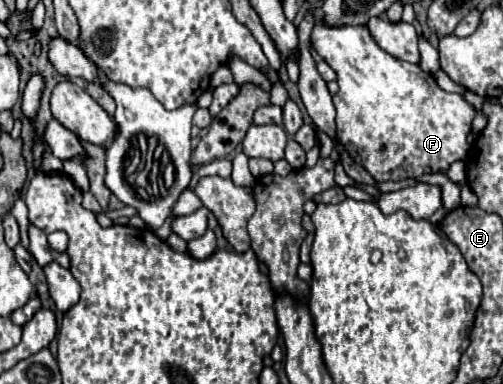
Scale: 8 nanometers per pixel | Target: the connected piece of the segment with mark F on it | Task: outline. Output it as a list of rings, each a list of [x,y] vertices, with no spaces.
[[[318,19],[312,31],[312,47],[338,75],[340,89],[334,95],[336,139],[376,181],[402,181],[424,173],[448,171],[454,161],[466,157],[470,149],[466,135],[470,133],[476,111],[462,99],[462,95],[440,89],[434,75],[424,73],[418,65],[394,59],[374,43],[364,25],[328,27]]]

